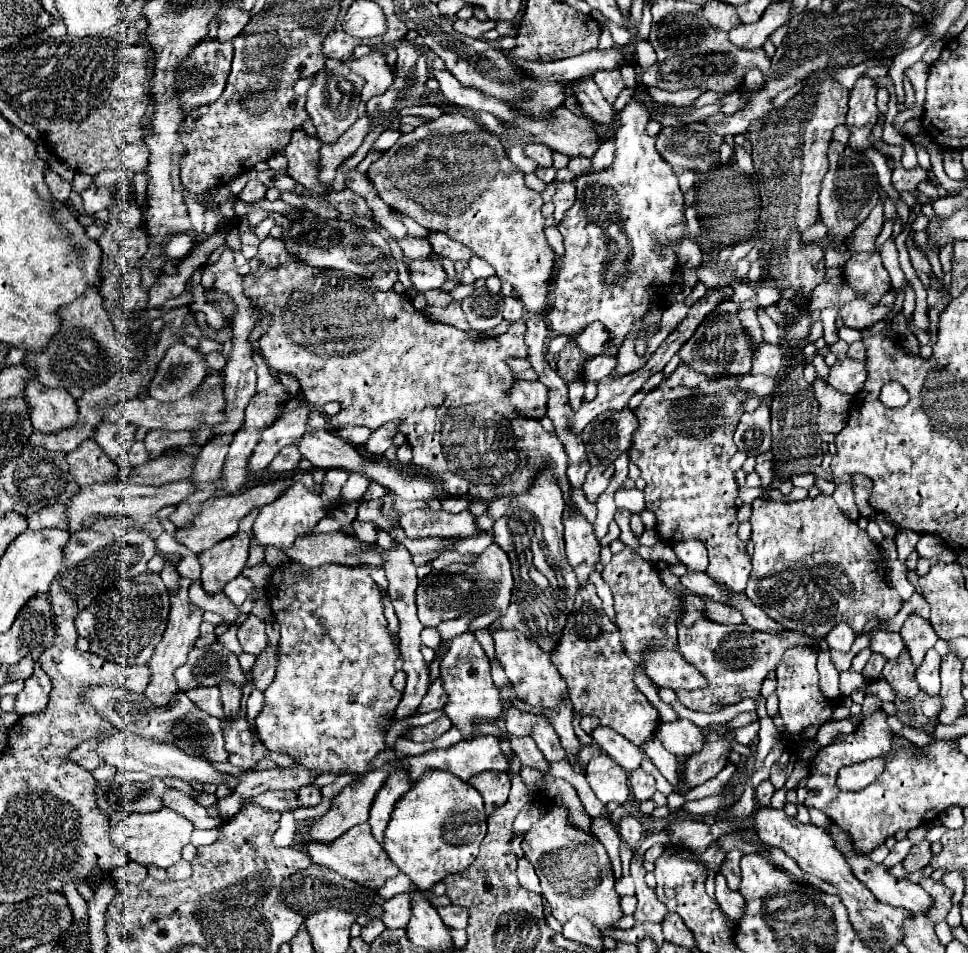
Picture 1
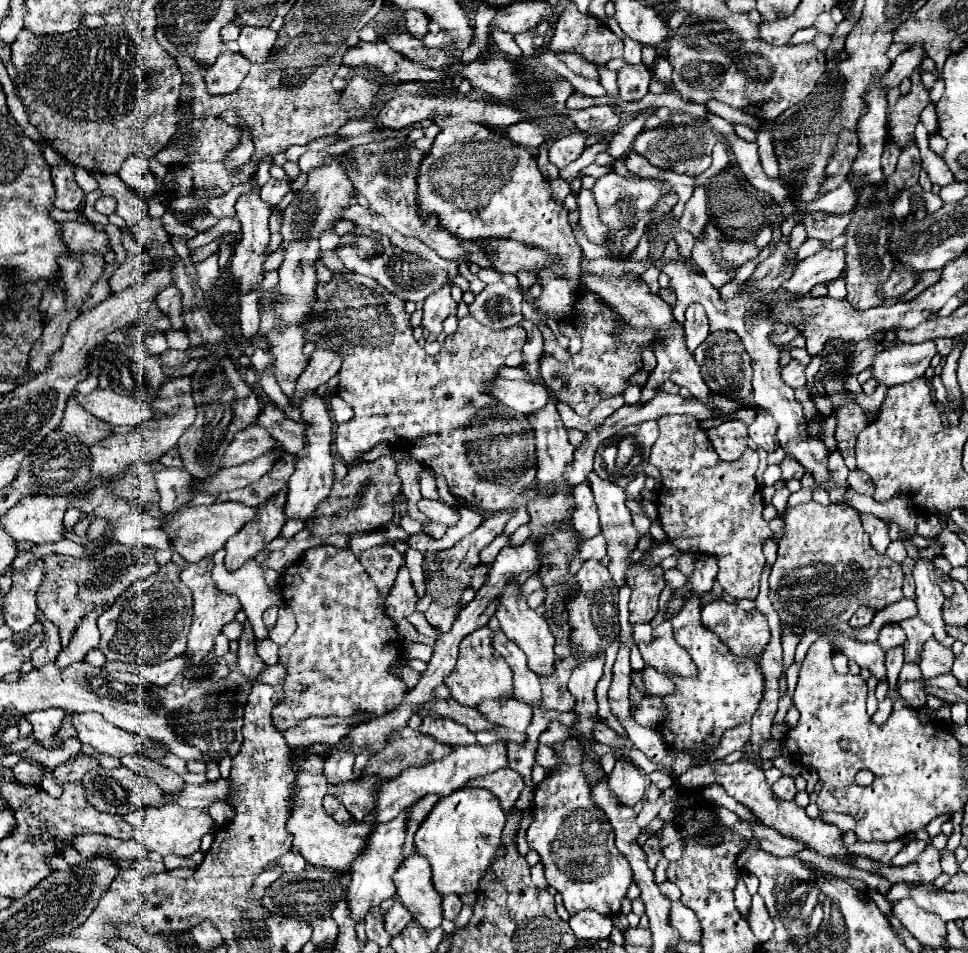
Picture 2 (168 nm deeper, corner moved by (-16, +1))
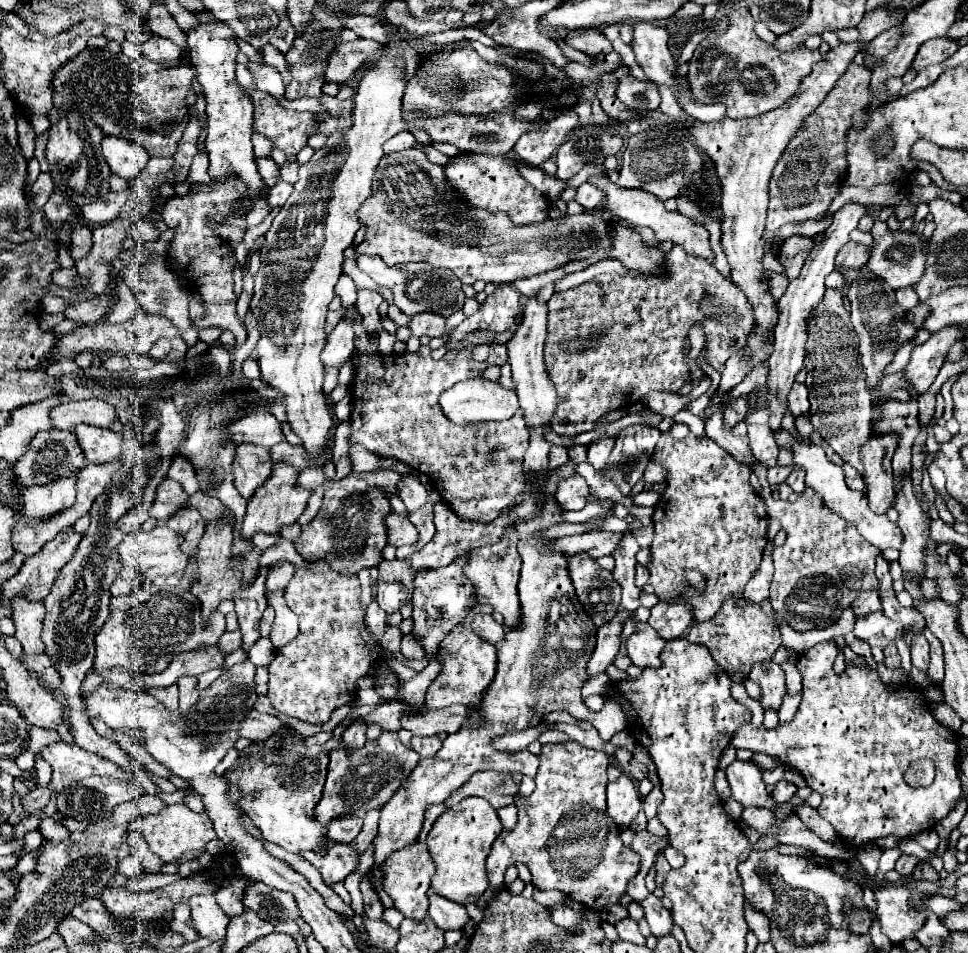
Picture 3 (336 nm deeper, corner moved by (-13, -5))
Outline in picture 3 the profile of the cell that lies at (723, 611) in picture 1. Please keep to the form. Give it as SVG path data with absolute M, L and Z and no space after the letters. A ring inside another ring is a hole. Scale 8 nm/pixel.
M729 596L723 600L713 620L693 624L687 632L687 640L709 648L713 660L733 682L745 682L753 664L771 660L775 650L781 646L781 634L775 620L761 610L759 604L745 600L745 596Z

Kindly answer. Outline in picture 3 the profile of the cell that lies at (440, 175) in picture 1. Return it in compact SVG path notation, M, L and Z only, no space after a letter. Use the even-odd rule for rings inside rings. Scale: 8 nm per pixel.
M469 154L451 158L445 166L445 174L449 184L453 184L459 194L475 208L483 208L489 212L503 210L511 216L515 224L531 224L543 222L549 212L547 198L533 188L527 180L519 176L515 168L511 168L501 156L485 156L485 154Z

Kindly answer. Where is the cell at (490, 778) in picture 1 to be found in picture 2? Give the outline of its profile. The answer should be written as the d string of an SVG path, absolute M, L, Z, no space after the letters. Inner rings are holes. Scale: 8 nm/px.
M502 768L502 770L496 770L496 772L480 776L480 778L472 778L472 782L468 782L468 786L478 786L478 788L490 790L494 796L498 796L502 810L508 812L510 808L514 808L514 802L518 800L520 792L524 790L524 778L512 768Z

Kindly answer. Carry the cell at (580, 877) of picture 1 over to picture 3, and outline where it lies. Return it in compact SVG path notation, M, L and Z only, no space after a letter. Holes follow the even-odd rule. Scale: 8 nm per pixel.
M577 742L545 744L539 754L541 766L535 776L535 790L529 798L517 800L517 824L513 830L503 830L487 858L487 872L491 886L504 882L504 875L513 864L525 864L533 874L533 884L539 890L561 890L585 908L603 910L607 904L617 904L625 894L629 878L633 878L641 868L641 856L625 846L619 836L619 826L613 824L605 808L605 786L607 786L607 766L609 758L605 752L581 748Z

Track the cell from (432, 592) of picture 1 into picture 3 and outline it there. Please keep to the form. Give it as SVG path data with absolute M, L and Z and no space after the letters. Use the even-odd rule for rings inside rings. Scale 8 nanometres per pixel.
M405 636L403 642L401 642L401 654L408 659L421 660L425 656L425 650L423 650L420 644L417 644L417 640L413 640L413 636Z

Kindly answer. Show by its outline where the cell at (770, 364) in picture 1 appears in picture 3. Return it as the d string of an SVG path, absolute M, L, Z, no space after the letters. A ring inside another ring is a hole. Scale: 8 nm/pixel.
M793 384L793 390L789 392L787 400L789 400L789 410L793 418L809 414L809 400L807 400L805 384Z

